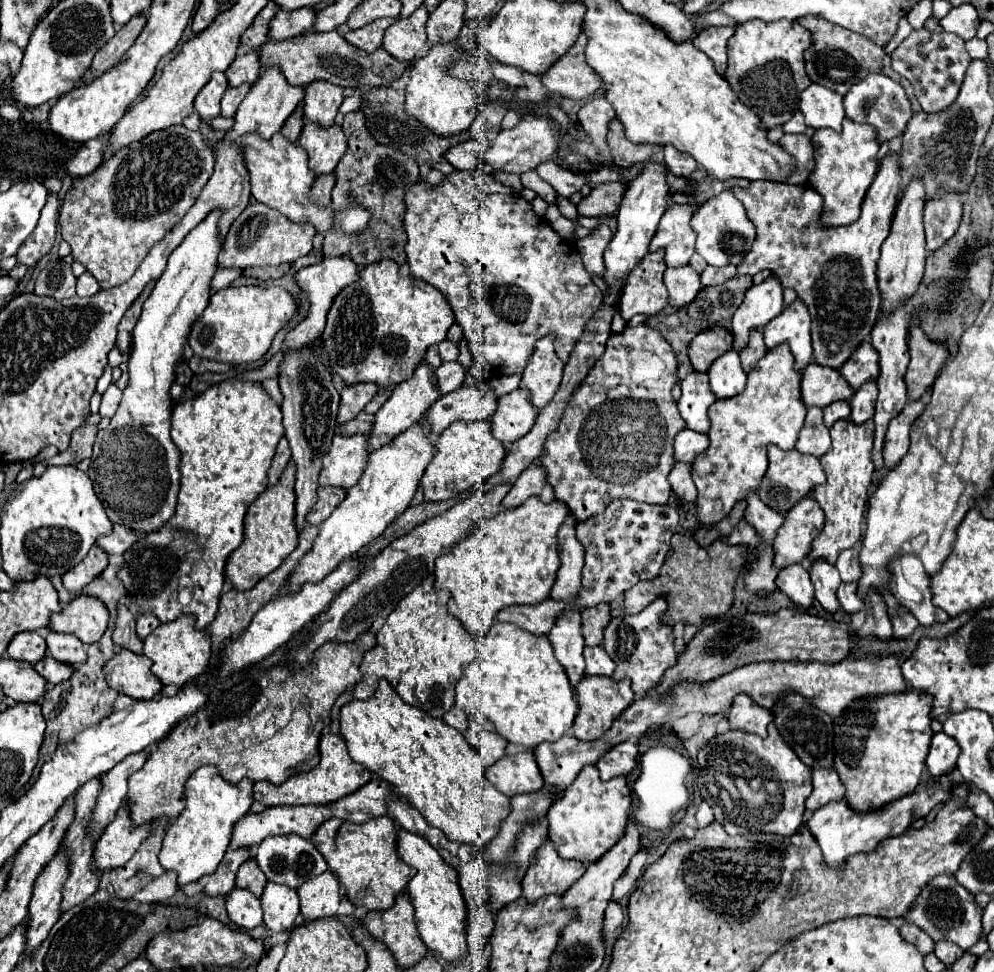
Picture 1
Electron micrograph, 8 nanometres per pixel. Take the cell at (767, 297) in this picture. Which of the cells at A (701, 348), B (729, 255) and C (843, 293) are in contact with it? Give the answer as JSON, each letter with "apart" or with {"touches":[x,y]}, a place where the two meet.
{"A":{"touches":[732,336]},"B":"apart","C":{"touches":[778,280]}}

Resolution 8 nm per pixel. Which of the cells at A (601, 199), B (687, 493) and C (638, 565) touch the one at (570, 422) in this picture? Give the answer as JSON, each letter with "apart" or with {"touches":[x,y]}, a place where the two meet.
{"A":"apart","B":{"touches":[668,480]},"C":{"touches":[623,498]}}

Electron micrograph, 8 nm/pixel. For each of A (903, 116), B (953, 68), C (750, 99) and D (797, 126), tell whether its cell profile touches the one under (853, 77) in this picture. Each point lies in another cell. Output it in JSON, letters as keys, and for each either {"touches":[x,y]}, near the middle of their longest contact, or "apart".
{"A":{"touches":[852,86]},"B":{"touches":[893,69]},"C":{"touches":[806,49]},"D":"apart"}

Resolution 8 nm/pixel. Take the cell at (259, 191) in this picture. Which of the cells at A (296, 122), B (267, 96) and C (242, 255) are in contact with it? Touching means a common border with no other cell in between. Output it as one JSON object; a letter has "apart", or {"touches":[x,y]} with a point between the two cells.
{"A":{"touches":[286,138]},"B":{"touches":[257,133]},"C":{"touches":[286,216]}}

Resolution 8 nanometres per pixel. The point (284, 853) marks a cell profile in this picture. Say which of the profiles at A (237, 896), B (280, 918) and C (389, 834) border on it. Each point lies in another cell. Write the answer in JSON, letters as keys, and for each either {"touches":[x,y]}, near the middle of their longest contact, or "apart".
{"A":"apart","B":{"touches":[282,884]},"C":{"touches":[320,852]}}

